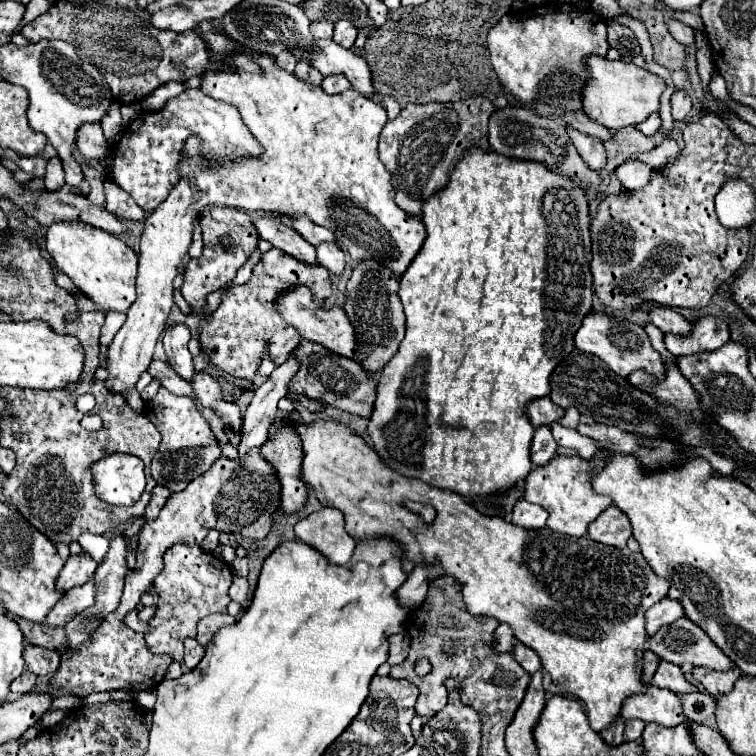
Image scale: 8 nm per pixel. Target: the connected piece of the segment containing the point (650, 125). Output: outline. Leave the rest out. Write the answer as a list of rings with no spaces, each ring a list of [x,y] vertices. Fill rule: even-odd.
[[[656,113],[656,115],[650,115],[646,121],[642,121],[636,129],[642,131],[644,135],[654,135],[658,131],[658,127],[660,127],[660,115]]]

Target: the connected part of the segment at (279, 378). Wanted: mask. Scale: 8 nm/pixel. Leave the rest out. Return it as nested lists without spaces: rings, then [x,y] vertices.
[[[296,353],[290,355],[290,359],[284,365],[278,365],[270,379],[264,381],[256,391],[254,397],[244,411],[244,425],[242,425],[242,441],[240,441],[240,455],[246,455],[246,451],[254,447],[262,447],[268,439],[268,429],[278,417],[278,401],[286,397],[288,383],[292,381],[292,375],[300,369],[300,359],[296,359]]]

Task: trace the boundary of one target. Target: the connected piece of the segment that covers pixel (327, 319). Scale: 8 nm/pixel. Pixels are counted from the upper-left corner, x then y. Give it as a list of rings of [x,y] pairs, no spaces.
[[[294,287],[292,291],[282,293],[280,299],[276,301],[276,309],[280,311],[280,315],[290,325],[294,325],[300,331],[302,339],[320,343],[320,345],[324,345],[326,349],[330,349],[332,353],[336,353],[340,357],[348,357],[348,359],[354,359],[354,361],[364,361],[364,351],[360,351],[360,347],[356,343],[356,333],[354,333],[354,327],[352,327],[352,323],[346,315],[346,311],[340,309],[340,307],[320,309],[314,303],[312,293],[308,291],[308,287]]]

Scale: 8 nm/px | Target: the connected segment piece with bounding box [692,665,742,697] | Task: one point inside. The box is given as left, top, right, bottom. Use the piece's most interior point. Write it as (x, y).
(715, 682)

